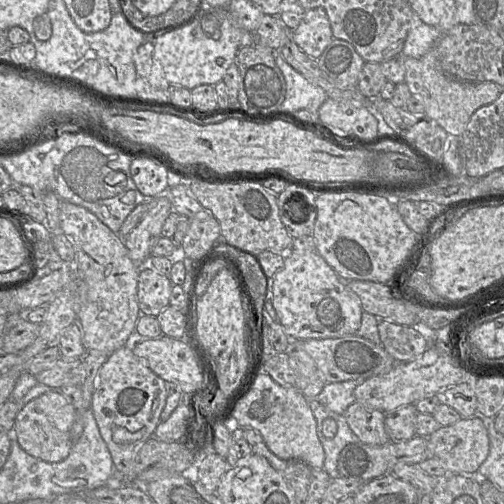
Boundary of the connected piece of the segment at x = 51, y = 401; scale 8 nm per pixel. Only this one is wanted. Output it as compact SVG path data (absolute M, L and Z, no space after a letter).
M51 390L23 405L15 422L17 441L29 455L46 462L60 462L68 457L73 441L71 428L76 409L59 390Z

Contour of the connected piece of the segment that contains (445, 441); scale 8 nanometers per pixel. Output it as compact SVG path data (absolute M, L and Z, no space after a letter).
M480 416L461 419L449 426L441 426L427 437L430 454L438 458L448 473L477 475L482 463L487 459L490 442L487 428Z

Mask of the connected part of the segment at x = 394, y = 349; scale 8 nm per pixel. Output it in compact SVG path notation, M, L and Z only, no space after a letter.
M379 320L378 332L381 345L397 363L413 360L428 348L426 338L411 326Z

